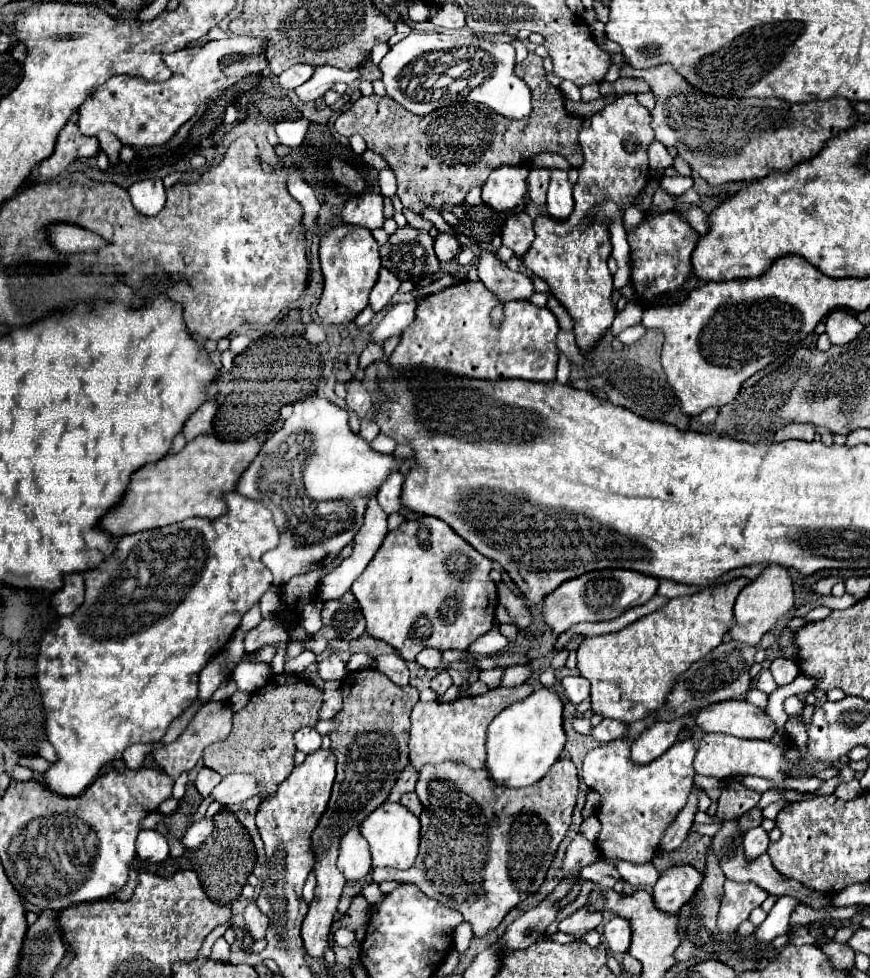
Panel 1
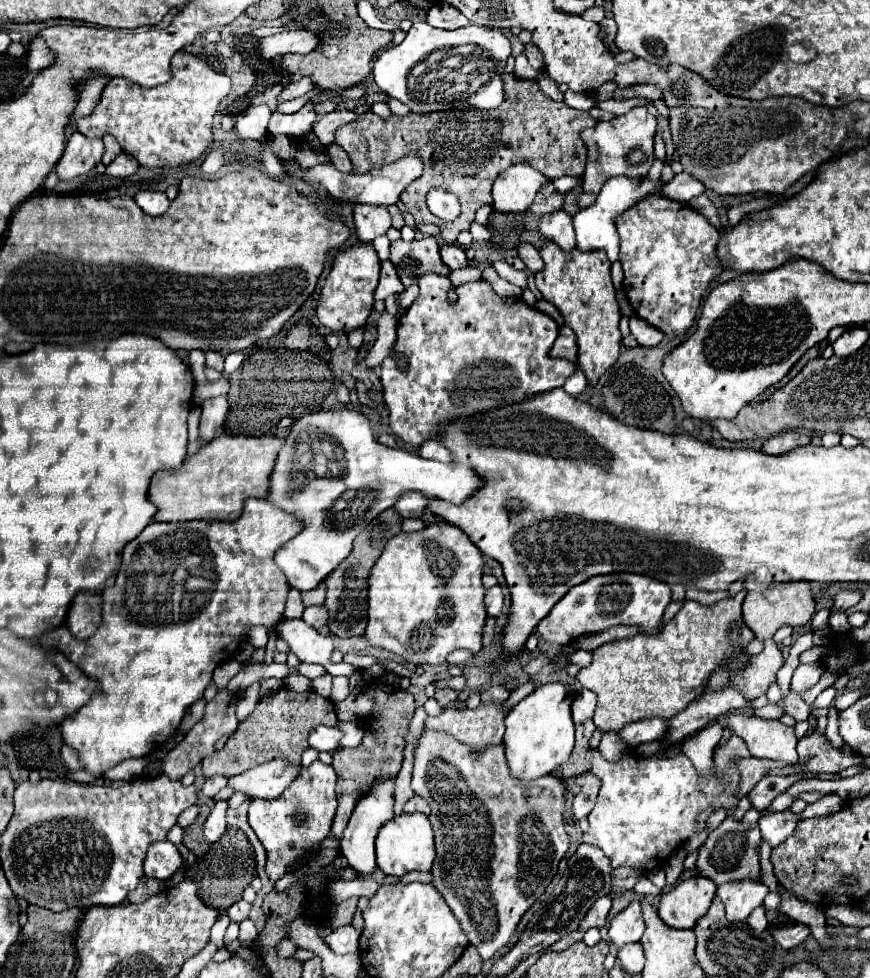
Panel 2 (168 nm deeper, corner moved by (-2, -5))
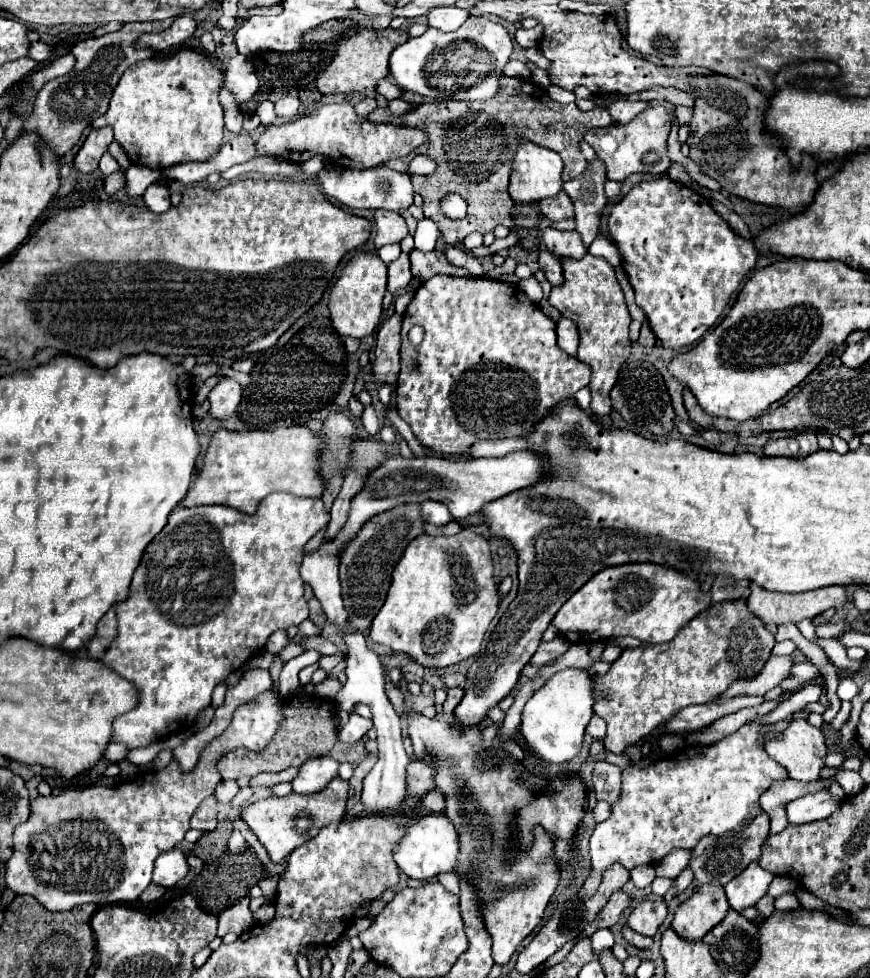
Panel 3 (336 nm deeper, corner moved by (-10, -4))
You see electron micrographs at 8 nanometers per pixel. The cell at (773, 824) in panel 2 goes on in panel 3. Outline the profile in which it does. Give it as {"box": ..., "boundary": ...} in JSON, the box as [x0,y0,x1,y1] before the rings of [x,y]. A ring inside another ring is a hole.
{"box":[788,790,842,824],"boundary":[[[818,790],[812,794],[804,794],[788,804],[788,822],[792,824],[806,824],[828,818],[832,812],[840,808],[842,800],[832,798],[828,790]]]}

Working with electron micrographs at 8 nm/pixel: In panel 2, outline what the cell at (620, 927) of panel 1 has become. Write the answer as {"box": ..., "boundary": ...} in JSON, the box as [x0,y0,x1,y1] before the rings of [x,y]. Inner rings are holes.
{"box":[610,901,644,949],"boundary":[[[632,901],[622,913],[618,913],[612,921],[610,921],[610,941],[620,949],[628,943],[636,943],[640,941],[644,933],[644,919],[642,919],[642,911],[640,911],[640,903]]]}

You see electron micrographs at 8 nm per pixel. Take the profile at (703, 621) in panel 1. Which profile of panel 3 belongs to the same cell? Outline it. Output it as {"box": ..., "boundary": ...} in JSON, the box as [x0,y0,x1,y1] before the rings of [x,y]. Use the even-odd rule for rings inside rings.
{"box":[594,600,774,754],"boundary":[[[744,600],[714,604],[708,612],[698,614],[686,630],[680,630],[678,638],[660,646],[642,646],[642,648],[626,648],[622,656],[612,664],[610,672],[604,676],[596,676],[596,686],[606,690],[606,696],[600,698],[594,706],[594,712],[608,724],[608,738],[604,740],[604,748],[622,754],[628,746],[642,742],[652,732],[660,730],[678,710],[694,704],[704,704],[716,700],[726,688],[744,678],[754,678],[764,668],[770,658],[774,646],[774,636],[764,628],[762,620],[754,616]]]}

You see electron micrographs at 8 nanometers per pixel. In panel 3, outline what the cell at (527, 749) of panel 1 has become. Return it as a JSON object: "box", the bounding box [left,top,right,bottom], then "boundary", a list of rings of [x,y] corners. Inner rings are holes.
{"box":[520,668,596,764],"boundary":[[[566,668],[556,672],[534,696],[526,702],[520,734],[534,754],[538,754],[546,764],[564,764],[580,754],[584,730],[594,716],[596,676],[584,668]]]}

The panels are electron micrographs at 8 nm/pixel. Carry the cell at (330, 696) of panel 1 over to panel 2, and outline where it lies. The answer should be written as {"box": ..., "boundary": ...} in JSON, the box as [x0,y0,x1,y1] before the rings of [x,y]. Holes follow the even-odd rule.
{"box":[312,673,332,697],"boundary":[[[328,673],[312,681],[312,689],[316,693],[320,693],[322,697],[330,697],[330,685],[332,685],[332,675],[328,675]]]}

